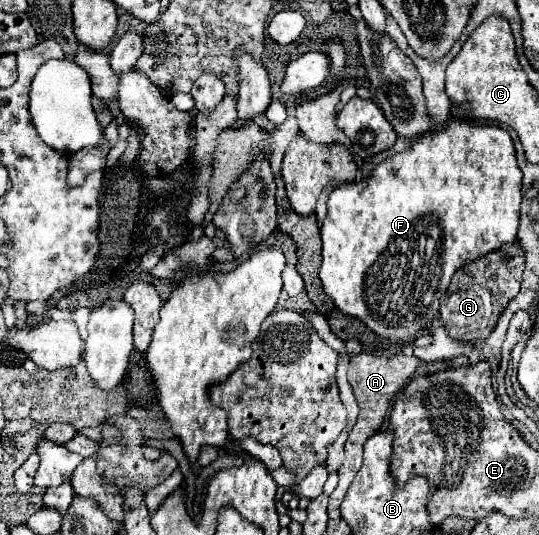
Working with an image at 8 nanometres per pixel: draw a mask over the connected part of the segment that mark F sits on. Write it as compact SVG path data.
M458 110L458 116L454 122L446 122L442 130L422 136L420 140L414 142L412 148L404 150L402 154L392 156L390 160L378 164L372 172L372 176L360 180L360 182L350 182L344 184L342 188L336 188L330 198L328 198L328 216L322 224L322 266L320 266L320 280L324 292L332 298L336 308L346 314L362 320L380 340L392 340L392 342L414 342L414 334L420 332L422 328L428 328L434 318L440 314L440 298L450 286L450 280L454 272L466 264L474 262L480 256L498 250L504 244L514 244L516 242L516 232L520 224L520 202L522 202L522 172L516 164L516 154L514 154L514 142L510 134L498 126L474 126L468 124L464 110Z

